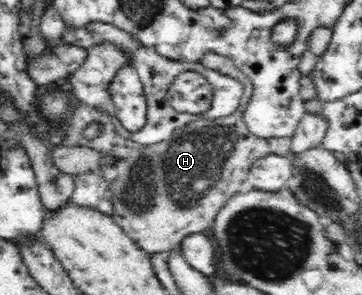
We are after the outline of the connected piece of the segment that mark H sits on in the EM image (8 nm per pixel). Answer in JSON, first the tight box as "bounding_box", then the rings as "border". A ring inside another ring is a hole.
{"bounding_box":[63,52,292,254],"border":[[[213,52],[205,53],[200,63],[239,80],[243,85],[239,109],[232,115],[220,118],[217,123],[211,119],[195,119],[182,129],[177,128],[167,141],[153,145],[142,146],[121,137],[107,114],[83,106],[74,96],[71,97],[74,117],[66,129],[63,143],[67,146],[97,148],[105,156],[123,155],[123,167],[115,167],[111,171],[111,167],[105,163],[98,171],[113,183],[113,219],[123,226],[123,231],[140,248],[150,254],[179,249],[183,238],[209,229],[219,210],[241,191],[241,183],[246,180],[251,165],[257,159],[265,155],[290,154],[292,138],[265,139],[248,132],[243,111],[252,95],[253,85],[243,71],[230,58]],[[90,126],[99,126],[99,133],[94,138],[87,138],[85,134]]]}

